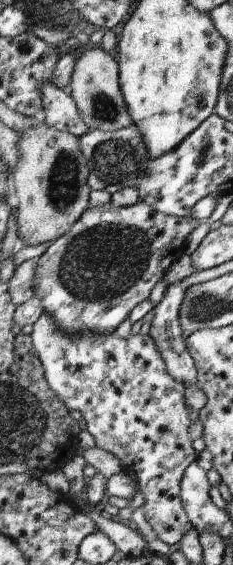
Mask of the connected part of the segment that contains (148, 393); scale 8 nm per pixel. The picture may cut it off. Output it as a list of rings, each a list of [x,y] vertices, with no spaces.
[[[46,312],[35,321],[30,336],[44,364],[44,376],[56,397],[63,400],[69,411],[83,414],[87,430],[94,436],[97,447],[116,455],[123,470],[135,478],[144,495],[145,516],[161,541],[169,545],[179,542],[184,533],[193,528],[180,498],[180,485],[197,453],[191,447],[191,437],[187,433],[189,407],[184,400],[186,387],[181,382],[175,383],[154,339],[141,334],[121,338],[115,332],[109,336],[68,336],[56,328]]]

